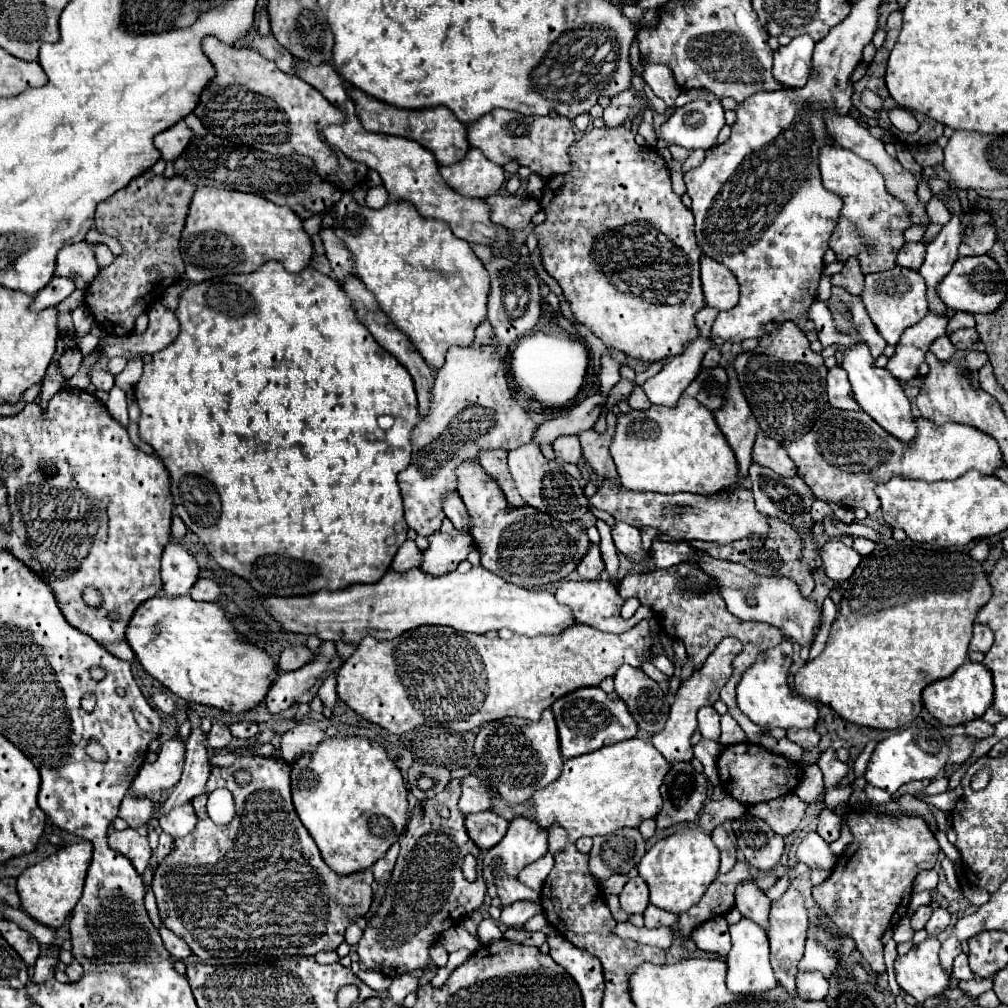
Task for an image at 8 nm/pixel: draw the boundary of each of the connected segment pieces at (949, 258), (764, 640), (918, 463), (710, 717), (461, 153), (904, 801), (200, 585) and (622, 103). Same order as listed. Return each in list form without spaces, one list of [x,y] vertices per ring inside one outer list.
[[[952,217],[936,235],[936,239],[926,245],[926,259],[918,269],[918,273],[924,277],[928,285],[928,303],[930,303],[930,311],[934,313],[946,313],[946,305],[936,297],[934,287],[936,281],[940,281],[944,273],[948,273],[952,261],[958,257],[960,239],[962,239],[962,223],[958,217]]]
[[[694,557],[690,561],[674,565],[670,569],[656,569],[656,571],[646,571],[646,573],[628,573],[620,581],[620,589],[618,591],[620,591],[622,599],[636,597],[642,605],[650,607],[654,613],[660,615],[662,631],[668,637],[672,637],[676,641],[682,641],[686,645],[686,653],[692,659],[696,671],[702,667],[702,663],[708,659],[708,655],[716,649],[716,645],[724,637],[738,639],[744,645],[744,649],[732,661],[734,673],[728,679],[728,683],[720,689],[720,701],[726,703],[728,713],[744,729],[748,741],[758,743],[758,745],[766,747],[768,751],[778,753],[778,755],[782,755],[782,757],[786,757],[790,761],[800,761],[802,759],[802,753],[804,753],[802,747],[798,747],[796,743],[788,741],[786,737],[784,739],[772,739],[770,735],[762,735],[762,729],[758,725],[754,725],[752,721],[748,721],[748,717],[744,717],[744,713],[740,713],[740,709],[736,707],[736,685],[740,683],[744,671],[756,661],[756,657],[760,653],[764,653],[772,645],[778,645],[784,639],[780,629],[776,629],[772,625],[754,623],[754,621],[740,621],[740,619],[732,617],[732,613],[728,613],[726,603],[724,603],[724,599],[720,595],[716,579],[712,575],[708,575]]]
[[[828,409],[806,435],[796,441],[784,441],[784,449],[798,467],[798,475],[808,483],[812,493],[828,503],[844,507],[862,507],[870,515],[880,509],[876,485],[892,477],[908,477],[920,481],[956,479],[970,469],[984,475],[992,475],[996,467],[1004,465],[1000,449],[992,437],[972,429],[968,425],[932,425],[928,419],[918,417],[916,437],[904,443],[884,431],[864,411],[840,411]]]
[[[702,707],[698,711],[698,731],[704,739],[718,741],[720,737],[720,715],[714,707]]]
[[[350,87],[348,89],[358,117],[364,125],[364,129],[372,131],[372,133],[386,133],[386,135],[400,135],[406,139],[412,139],[416,143],[420,143],[422,147],[426,147],[428,151],[434,153],[438,165],[454,165],[458,161],[462,161],[466,157],[466,153],[470,151],[470,143],[468,143],[468,131],[466,125],[462,125],[454,113],[448,107],[436,107],[436,109],[422,109],[422,111],[406,111],[400,107],[392,107],[388,103],[382,103],[370,95],[366,95],[364,91]]]
[[[900,795],[896,799],[896,803],[900,805],[900,809],[904,813],[908,813],[908,815],[920,815],[922,819],[926,819],[926,823],[930,825],[932,831],[938,829],[936,821],[934,821],[934,817],[932,817],[932,813],[930,813],[930,809],[928,809],[928,805],[924,801],[918,801],[914,795]]]
[[[198,579],[196,585],[188,593],[190,593],[190,597],[194,597],[198,601],[202,599],[202,601],[214,601],[216,603],[220,599],[220,595],[222,595],[222,589],[212,579]]]
[[[628,87],[626,91],[614,95],[610,99],[610,105],[604,109],[604,121],[606,127],[618,127],[622,121],[636,121],[640,117],[642,123],[638,123],[638,133],[646,139],[646,145],[656,147],[656,131],[652,125],[652,111],[646,107],[646,99],[640,97],[634,87]]]

